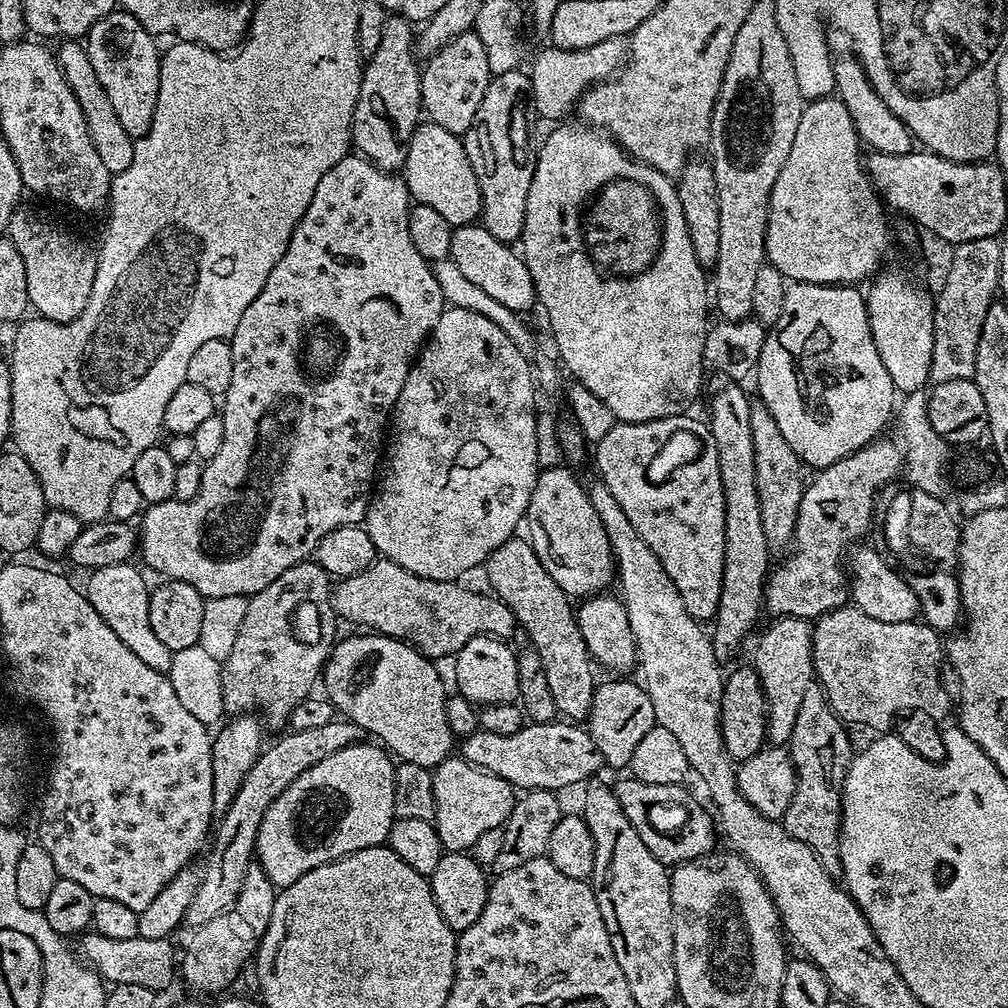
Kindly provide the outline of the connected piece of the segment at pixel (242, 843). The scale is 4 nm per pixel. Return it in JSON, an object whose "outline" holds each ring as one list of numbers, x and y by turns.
{"outline":[[334,718,311,730,285,732,281,740,274,741,269,748,267,745,261,751,254,766,250,766,250,774,246,774,238,794,234,794,230,806,215,825,214,835,210,840,212,853,208,856,208,864,203,865,204,877,198,886,198,894,194,894,184,915,183,923,189,929,206,926,210,918,218,918,218,914,225,912,237,897,237,892,242,888,242,882,246,878,246,870,254,862,258,826,261,825,262,818,274,798,282,790,286,790,286,786,290,786,290,782,298,778,298,774,322,762,322,758,330,758,330,754,346,750,346,746,361,743,366,736,362,726,358,726,353,720,343,718]]}

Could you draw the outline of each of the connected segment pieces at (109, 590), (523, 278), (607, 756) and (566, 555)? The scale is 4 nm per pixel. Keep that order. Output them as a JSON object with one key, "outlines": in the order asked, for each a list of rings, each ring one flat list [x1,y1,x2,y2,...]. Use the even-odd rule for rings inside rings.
{"outlines":[[[129,562,95,569,89,575,92,577,88,580,86,595,94,610,102,614,102,622,106,622,106,626,110,626,110,630,114,630,114,634,118,634,118,638,122,638,122,642,126,642,126,646,130,646,130,650,134,650,134,654,138,654,138,658,150,666,150,670,167,674,172,665,173,652,150,627,150,584,144,581,143,574,134,565]],[[479,223,453,227,448,255,464,277,470,278,470,282,475,282,481,290,486,290,490,298,502,302,502,306,524,314,534,304,536,288,532,285,532,269,524,265,523,255,515,247,498,242,498,238]],[[632,678,612,679,616,680,608,680,605,684,604,681,597,683,596,691,592,694,586,727,590,738,594,738,594,746,598,746,598,754,602,754,605,765,609,769,611,767,627,769,632,763,634,749,638,747,638,742,642,742,642,738,646,738,646,734,650,734,650,730,657,727,657,723,654,718,654,706,650,702,650,694,646,694,643,684]],[[568,466,546,468,536,477,534,494,526,513,527,539,538,554,542,566,562,586,569,597,587,598,603,593,608,583,614,580,614,557,612,548,602,530,602,518,598,518,585,485]]]}

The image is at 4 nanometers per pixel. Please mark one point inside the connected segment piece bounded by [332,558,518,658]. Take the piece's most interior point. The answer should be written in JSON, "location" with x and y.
{"location":[437,616]}

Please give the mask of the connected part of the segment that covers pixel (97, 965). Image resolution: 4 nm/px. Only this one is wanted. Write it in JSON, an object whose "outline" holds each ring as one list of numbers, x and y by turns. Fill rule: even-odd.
{"outline":[[94,930,87,931,81,935,80,954,81,957,95,969,97,973,107,982,113,985,134,985,144,986,155,992,162,992,162,989,169,986,174,976,174,964,177,965,174,958,174,948,169,939,144,939,141,936,135,936,132,939,114,939,106,938]]}

